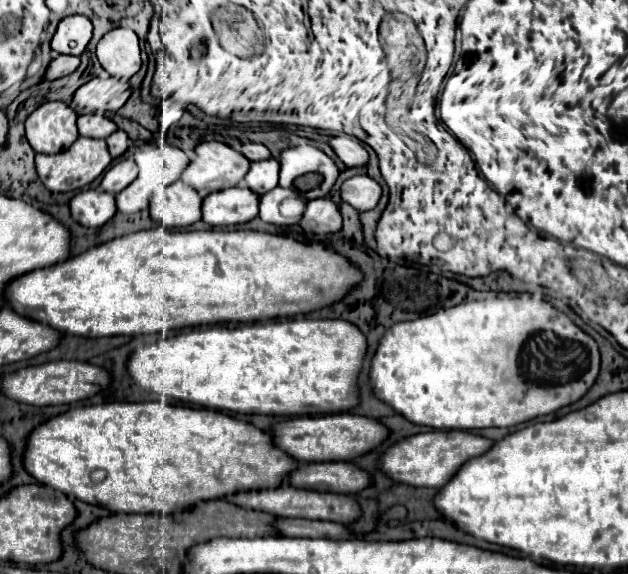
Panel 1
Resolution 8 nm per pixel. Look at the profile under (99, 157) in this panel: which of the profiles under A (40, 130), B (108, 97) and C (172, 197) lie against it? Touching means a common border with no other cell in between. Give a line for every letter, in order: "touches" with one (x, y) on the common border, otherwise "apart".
A: touches (58, 151)
B: apart
C: apart

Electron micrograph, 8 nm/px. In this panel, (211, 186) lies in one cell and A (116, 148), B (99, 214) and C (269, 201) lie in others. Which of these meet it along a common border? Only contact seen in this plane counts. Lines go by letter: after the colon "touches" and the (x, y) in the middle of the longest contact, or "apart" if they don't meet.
A: apart
B: apart
C: apart

